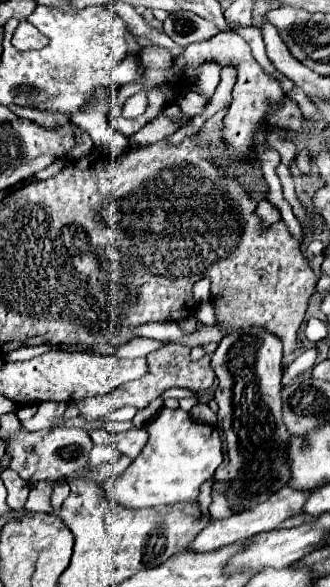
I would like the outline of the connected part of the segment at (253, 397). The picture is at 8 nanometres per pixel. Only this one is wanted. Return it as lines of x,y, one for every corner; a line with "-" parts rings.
242,327
242,329
236,329
236,331
230,331
218,345
218,349
212,353
212,367
214,367
214,373
218,377
218,389
216,389
216,403
220,405
218,409
218,425
220,431
222,431
222,441
224,441
224,455
226,455
226,461
218,467
216,475
214,475
214,485
216,483
226,483
226,491
224,491
224,497
228,499
230,503
230,509
232,511
246,511
250,507
254,507
256,503
262,503
266,501
270,495
274,495
274,491
280,491
282,487
286,487
292,479
290,475
290,461
288,461
288,443
290,443
290,431
286,429
284,421
282,421
282,343
278,341
276,335
268,333
268,331
262,331
258,327

